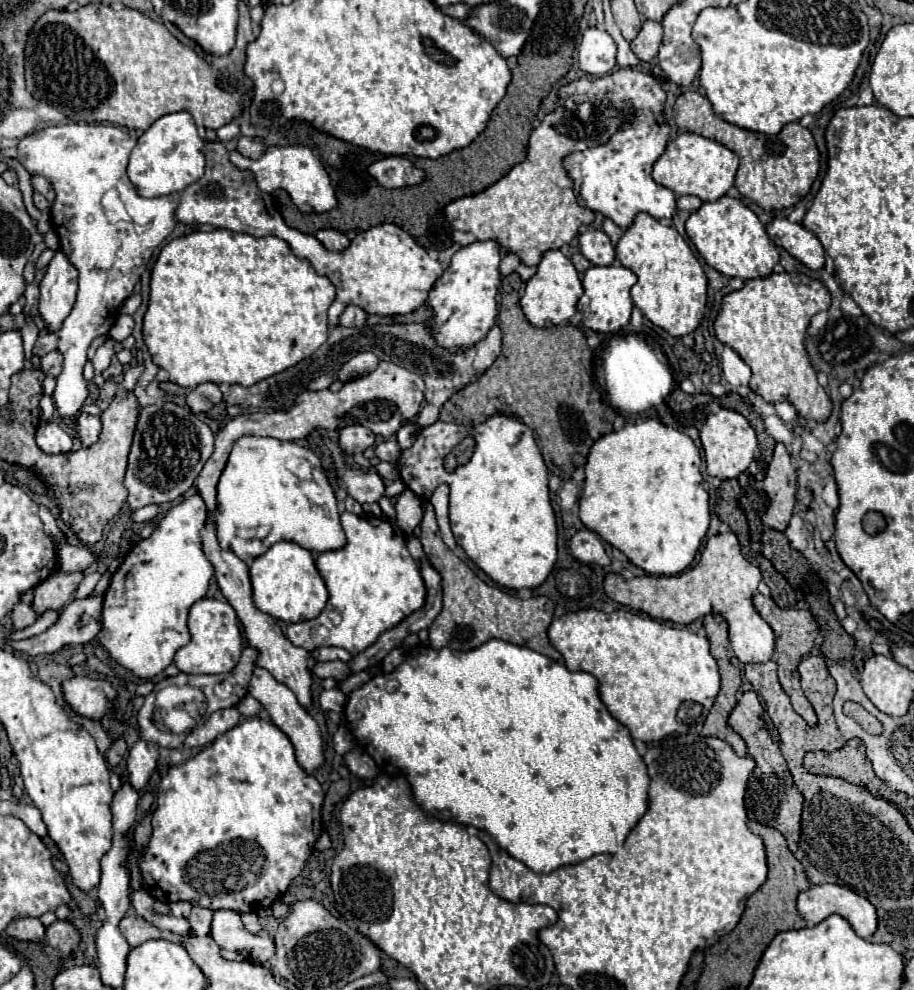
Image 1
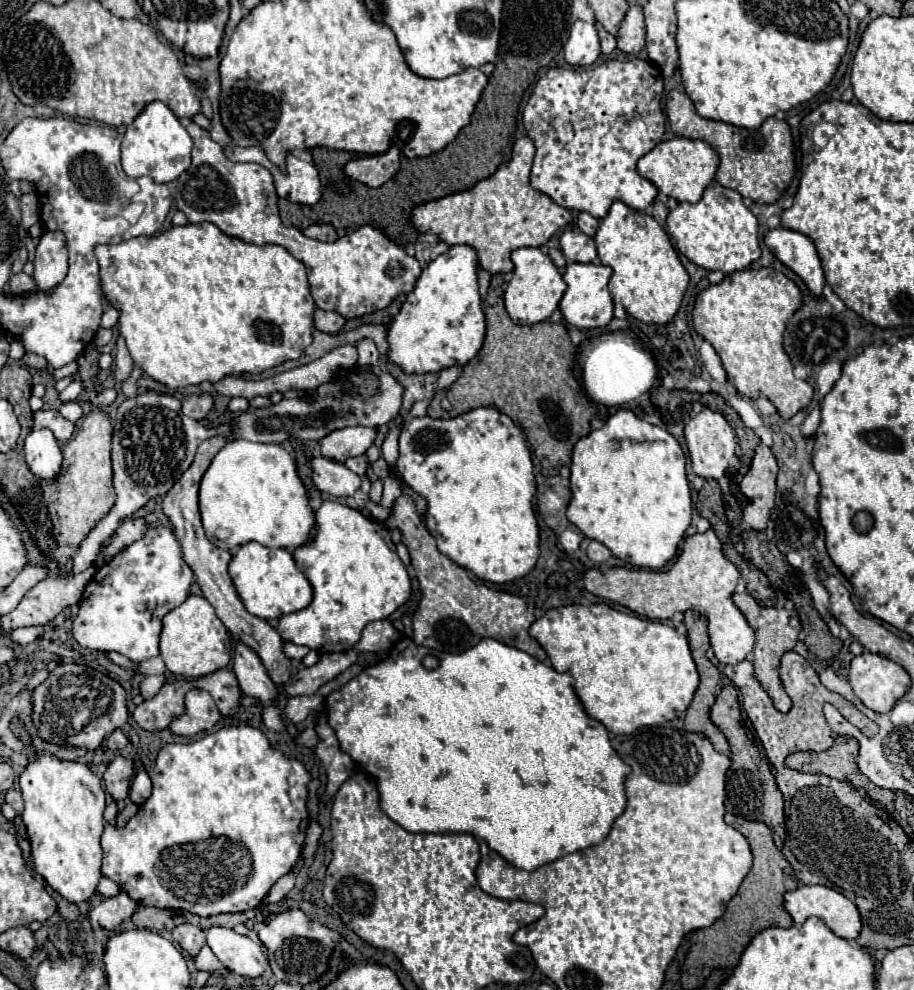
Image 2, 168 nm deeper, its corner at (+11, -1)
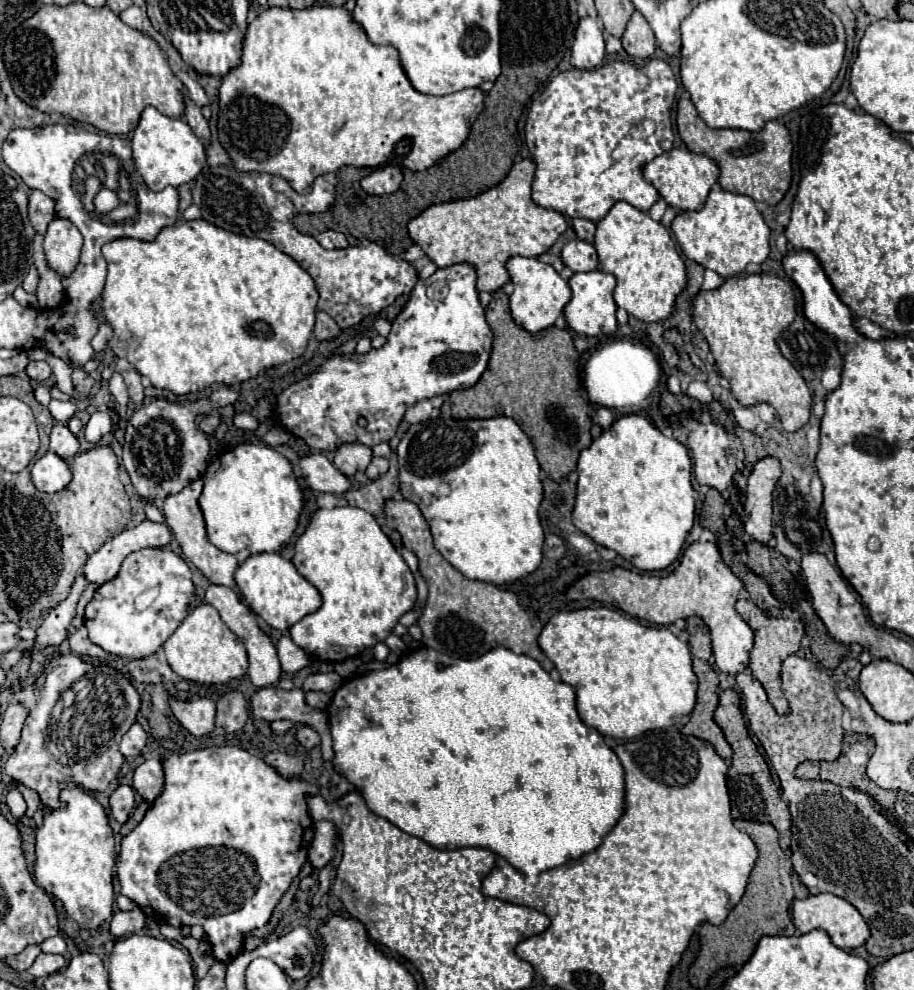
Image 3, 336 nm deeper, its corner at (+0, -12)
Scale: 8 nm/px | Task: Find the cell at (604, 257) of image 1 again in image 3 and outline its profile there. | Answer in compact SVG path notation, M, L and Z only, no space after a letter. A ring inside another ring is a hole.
M572 240L562 248L564 264L574 272L592 272L598 268L596 248L584 240Z

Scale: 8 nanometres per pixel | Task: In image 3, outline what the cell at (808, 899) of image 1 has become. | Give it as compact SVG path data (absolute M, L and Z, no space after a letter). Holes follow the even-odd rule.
M816 894L816 896L808 896L804 900L794 900L792 902L792 920L794 920L798 934L806 934L816 928L826 930L838 948L858 948L858 946L864 946L866 940L870 938L868 924L860 916L860 912L850 902L846 902L844 898L838 898L834 894Z

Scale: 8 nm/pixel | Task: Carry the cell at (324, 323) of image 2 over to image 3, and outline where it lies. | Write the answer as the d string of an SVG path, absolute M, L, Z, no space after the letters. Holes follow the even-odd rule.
M318 312L316 314L316 328L314 328L314 336L318 340L330 340L342 334L342 328L334 322L334 318L330 318L326 312Z

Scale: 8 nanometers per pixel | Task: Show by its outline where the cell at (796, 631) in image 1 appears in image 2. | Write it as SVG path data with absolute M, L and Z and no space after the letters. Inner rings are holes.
M735 593L733 603L739 607L739 611L745 615L749 625L755 631L755 649L753 649L753 669L757 681L763 685L765 693L773 699L773 705L781 711L787 713L791 709L791 699L785 693L781 679L779 679L779 659L785 651L791 651L797 643L797 635L801 631L801 623L797 617L797 611L787 611L787 609L775 609L775 607L761 607L749 593Z

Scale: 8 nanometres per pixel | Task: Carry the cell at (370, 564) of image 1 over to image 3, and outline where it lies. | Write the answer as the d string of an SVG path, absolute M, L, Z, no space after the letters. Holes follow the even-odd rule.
M320 508L312 516L306 532L298 538L294 548L296 556L292 558L292 564L310 584L318 588L322 596L322 606L314 614L304 616L300 622L290 626L290 636L296 646L300 646L316 660L338 664L356 658L360 652L372 648L376 642L386 640L398 624L400 616L412 610L416 604L416 582L410 568L396 552L390 538L374 522L374 518L360 508Z

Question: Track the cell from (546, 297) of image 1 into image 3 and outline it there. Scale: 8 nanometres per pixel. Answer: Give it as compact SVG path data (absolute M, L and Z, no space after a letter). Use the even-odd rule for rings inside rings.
M514 256L506 262L506 268L512 278L510 282L514 284L514 292L510 296L510 312L514 322L528 332L540 332L554 326L556 318L564 314L564 306L572 298L568 282L550 264L544 264L538 258Z

